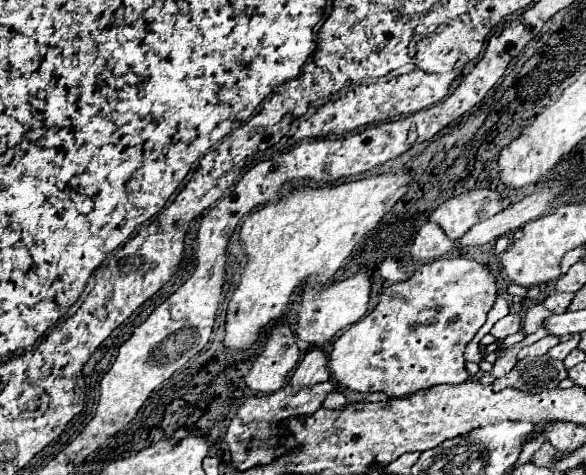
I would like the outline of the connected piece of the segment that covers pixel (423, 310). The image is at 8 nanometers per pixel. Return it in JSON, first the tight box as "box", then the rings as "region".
{"box":[328,256,498,398],"region":[[[450,256],[450,258],[438,258],[438,260],[430,262],[430,264],[424,264],[406,282],[396,282],[396,284],[388,286],[380,294],[380,302],[376,304],[376,308],[370,314],[366,314],[364,320],[352,324],[348,330],[344,330],[344,334],[334,342],[332,352],[330,352],[330,360],[328,360],[330,376],[336,380],[336,386],[340,390],[348,388],[348,390],[354,390],[354,392],[384,392],[390,398],[408,396],[412,392],[418,392],[418,390],[424,390],[424,388],[430,388],[430,386],[438,386],[438,384],[462,384],[462,382],[466,382],[470,378],[470,374],[468,374],[468,370],[464,366],[464,348],[474,338],[478,328],[486,322],[486,314],[492,308],[496,296],[498,296],[498,288],[496,288],[494,274],[490,272],[488,266],[484,266],[484,264],[476,262],[476,260],[468,260],[468,258],[462,258],[462,256]]]}

